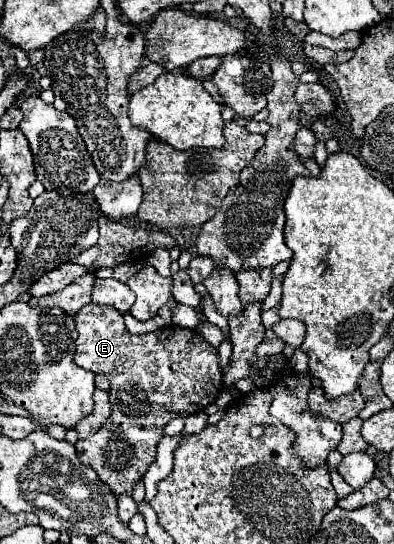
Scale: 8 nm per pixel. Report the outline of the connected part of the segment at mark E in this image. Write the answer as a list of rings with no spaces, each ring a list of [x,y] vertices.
[[[84,305],[78,315],[74,315],[78,339],[76,339],[76,355],[74,361],[92,373],[106,375],[110,381],[110,403],[112,415],[110,419],[88,439],[80,439],[76,443],[76,451],[82,463],[90,465],[98,477],[116,493],[132,493],[132,487],[138,479],[144,477],[148,465],[156,461],[156,445],[162,439],[164,425],[174,417],[188,417],[196,411],[206,409],[214,403],[218,393],[222,391],[222,369],[218,349],[206,343],[198,331],[182,329],[168,325],[160,331],[146,335],[128,335],[124,329],[122,315],[110,305]]]

